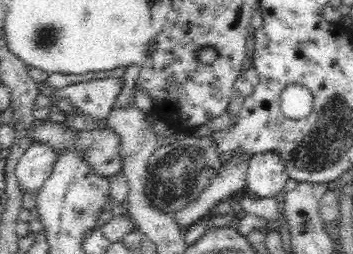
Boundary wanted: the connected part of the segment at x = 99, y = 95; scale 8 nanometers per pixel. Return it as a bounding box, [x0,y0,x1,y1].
[50,78,124,126]

